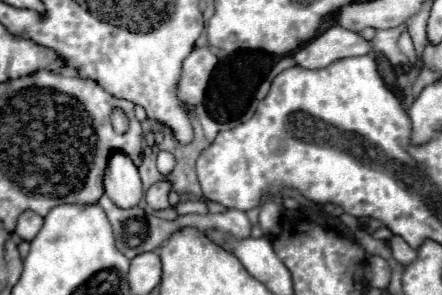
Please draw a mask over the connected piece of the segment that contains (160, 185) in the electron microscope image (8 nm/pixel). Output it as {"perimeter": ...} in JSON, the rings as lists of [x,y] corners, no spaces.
{"perimeter":[[[166,180],[164,182],[156,182],[146,192],[146,204],[152,210],[166,210],[170,206],[168,204],[168,192],[170,192],[170,182],[166,182]]]}

